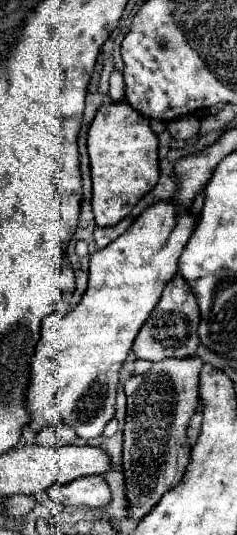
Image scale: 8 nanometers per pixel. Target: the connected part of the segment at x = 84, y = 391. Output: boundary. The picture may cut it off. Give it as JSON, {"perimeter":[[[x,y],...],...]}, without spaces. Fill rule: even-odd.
{"perimeter":[[[172,199],[158,201],[146,207],[116,241],[90,255],[88,289],[82,301],[68,311],[64,319],[52,319],[52,315],[42,319],[42,333],[32,359],[32,383],[30,391],[26,391],[26,407],[32,413],[30,429],[38,431],[50,423],[66,423],[74,427],[78,437],[88,439],[102,435],[106,423],[116,411],[116,387],[122,361],[126,359],[140,327],[156,307],[164,285],[178,273],[178,259],[194,229],[196,215],[190,209],[184,209]]]}

